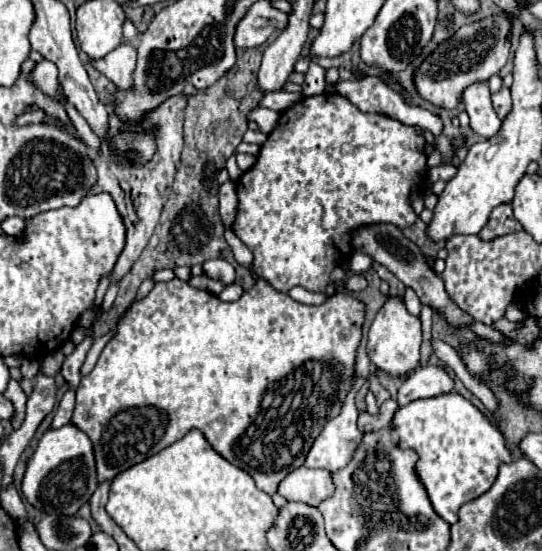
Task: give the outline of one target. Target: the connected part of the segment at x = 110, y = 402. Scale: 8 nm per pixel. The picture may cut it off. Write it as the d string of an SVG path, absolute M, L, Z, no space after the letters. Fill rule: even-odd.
M173 279L167 283L155 283L155 287L151 289L149 295L145 295L143 299L137 299L123 313L123 317L117 325L117 331L111 337L111 341L105 345L105 349L101 351L97 365L93 367L93 371L89 375L85 375L81 379L81 383L77 387L77 405L75 405L71 423L81 427L93 439L99 481L111 481L117 473L129 469L133 463L145 461L147 457L155 455L157 451L161 451L167 445L185 437L191 429L199 429L199 431L203 431L205 439L213 445L213 449L217 453L221 453L229 463L247 471L255 479L259 489L273 495L277 491L279 483L291 471L295 471L297 467L301 467L305 463L305 457L307 457L313 441L317 439L317 435L323 431L325 423L341 413L345 397L355 383L355 359L357 359L357 349L359 349L361 337L363 337L363 321L365 321L365 303L351 293L335 293L335 295L327 297L325 303L321 303L321 305L303 305L303 303L293 301L287 293L275 291L263 279L257 279L253 289L245 291L237 301L225 303L217 295L195 289L189 283L179 281L179 279Z

